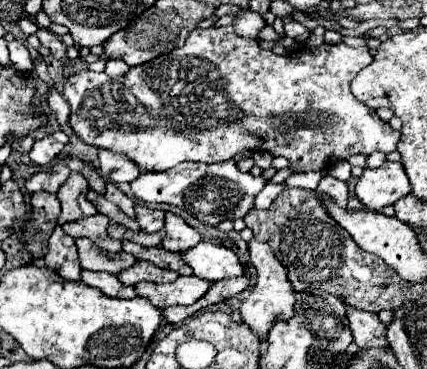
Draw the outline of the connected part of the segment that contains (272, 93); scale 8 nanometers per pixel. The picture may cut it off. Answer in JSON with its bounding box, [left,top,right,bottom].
[63,26,401,174]

